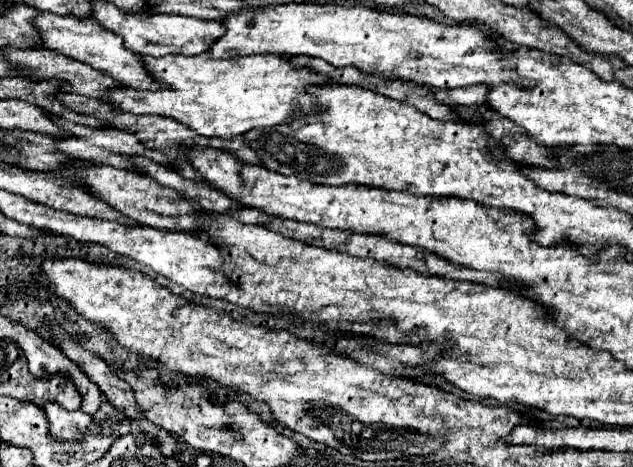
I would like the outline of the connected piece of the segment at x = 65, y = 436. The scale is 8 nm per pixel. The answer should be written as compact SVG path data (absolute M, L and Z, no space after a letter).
M48 405L44 407L44 413L48 417L50 437L60 443L84 441L84 433L88 431L92 423L92 415L82 413L82 411L66 411L66 409L60 409L60 405Z

